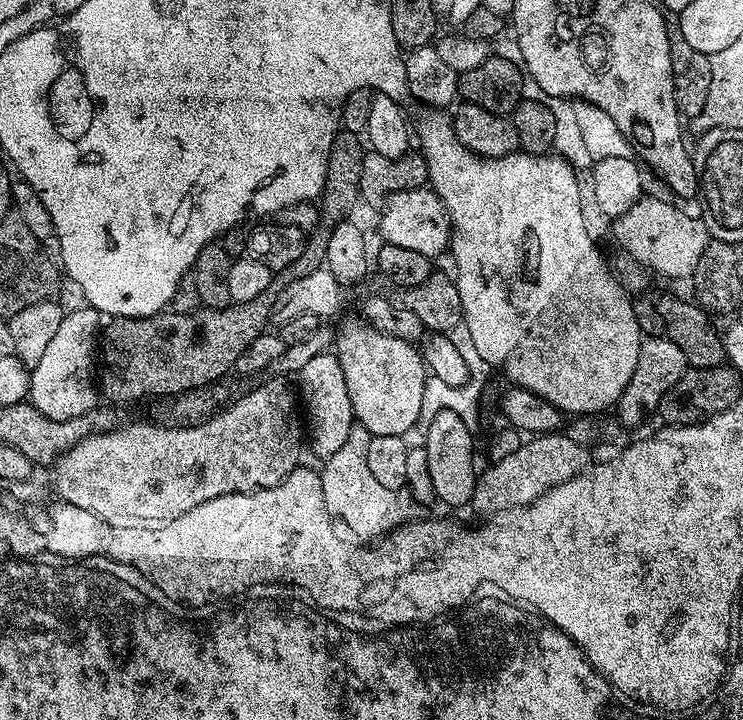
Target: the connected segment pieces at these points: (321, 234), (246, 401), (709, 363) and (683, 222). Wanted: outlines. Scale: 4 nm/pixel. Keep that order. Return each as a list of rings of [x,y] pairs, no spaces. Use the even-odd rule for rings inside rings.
[[[343,130],[336,133],[334,142],[328,151],[328,169],[326,170],[326,182],[324,190],[318,200],[320,209],[320,219],[323,226],[317,227],[315,231],[307,237],[304,245],[304,253],[290,266],[286,266],[282,271],[273,275],[270,286],[258,294],[258,298],[250,298],[250,302],[241,304],[232,304],[227,308],[217,309],[197,307],[197,312],[172,312],[165,310],[156,312],[152,316],[113,316],[103,325],[102,328],[102,360],[104,356],[104,365],[98,368],[98,388],[104,396],[113,405],[128,404],[131,400],[144,400],[147,396],[168,396],[175,398],[183,392],[192,392],[196,388],[207,388],[219,381],[220,376],[224,376],[229,371],[235,369],[238,358],[254,342],[257,333],[261,331],[272,319],[272,307],[278,298],[278,294],[290,282],[318,270],[325,263],[328,255],[328,238],[329,230],[336,227],[345,219],[344,216],[352,207],[355,206],[356,200],[361,199],[360,179],[362,178],[362,162],[366,155],[365,145],[361,137],[355,132],[345,132]],[[216,324],[224,332],[216,332]]]
[[[264,380],[235,400],[236,397],[199,424],[172,428],[163,428],[160,424],[132,424],[129,428],[120,426],[107,432],[93,432],[55,461],[55,495],[68,504],[90,510],[90,514],[106,522],[163,522],[178,518],[186,514],[186,510],[194,510],[194,506],[222,494],[275,488],[301,463],[302,420],[296,417],[298,400],[293,385],[291,388],[284,380]]]
[[[652,292],[635,301],[636,321],[645,337],[666,338],[682,350],[693,368],[718,368],[725,363],[724,341],[712,325],[713,317],[691,299],[679,300],[668,292]]]
[[[642,196],[630,210],[618,218],[622,225],[616,242],[640,263],[670,278],[691,277],[710,239],[708,228],[701,217],[694,218],[660,198]]]

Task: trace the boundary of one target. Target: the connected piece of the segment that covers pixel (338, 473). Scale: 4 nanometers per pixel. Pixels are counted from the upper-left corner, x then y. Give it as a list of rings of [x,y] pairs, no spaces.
[[[352,427],[345,445],[323,461],[324,468],[320,472],[322,494],[329,512],[341,525],[344,523],[353,528],[364,542],[375,541],[422,516],[422,505],[413,495],[408,499],[408,508],[404,508],[404,490],[382,486],[382,482],[377,482],[374,474],[370,474],[370,466],[366,466],[366,450],[370,450],[372,437],[365,428]]]

